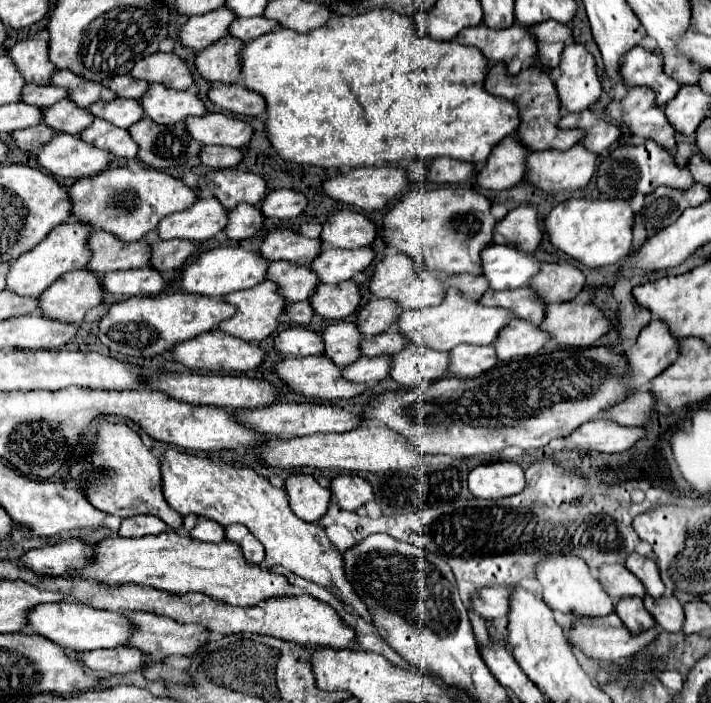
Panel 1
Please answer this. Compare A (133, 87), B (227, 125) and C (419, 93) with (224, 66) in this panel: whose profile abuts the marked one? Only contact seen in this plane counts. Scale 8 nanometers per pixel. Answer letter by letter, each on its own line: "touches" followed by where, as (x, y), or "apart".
A: apart
B: apart
C: touches (240, 64)

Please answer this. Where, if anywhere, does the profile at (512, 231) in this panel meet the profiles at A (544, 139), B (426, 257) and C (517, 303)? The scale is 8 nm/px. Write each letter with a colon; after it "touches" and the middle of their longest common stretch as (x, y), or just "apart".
A: apart
B: touches (492, 231)
C: apart

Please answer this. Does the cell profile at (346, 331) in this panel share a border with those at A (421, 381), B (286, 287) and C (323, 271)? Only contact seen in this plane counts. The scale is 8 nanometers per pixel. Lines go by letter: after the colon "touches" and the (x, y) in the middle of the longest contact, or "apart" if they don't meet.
A: apart
B: apart
C: apart

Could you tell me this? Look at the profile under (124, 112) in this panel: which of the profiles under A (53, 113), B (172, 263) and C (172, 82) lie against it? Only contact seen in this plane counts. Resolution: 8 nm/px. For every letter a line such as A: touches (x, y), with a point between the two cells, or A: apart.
A: touches (91, 112)
B: apart
C: apart

